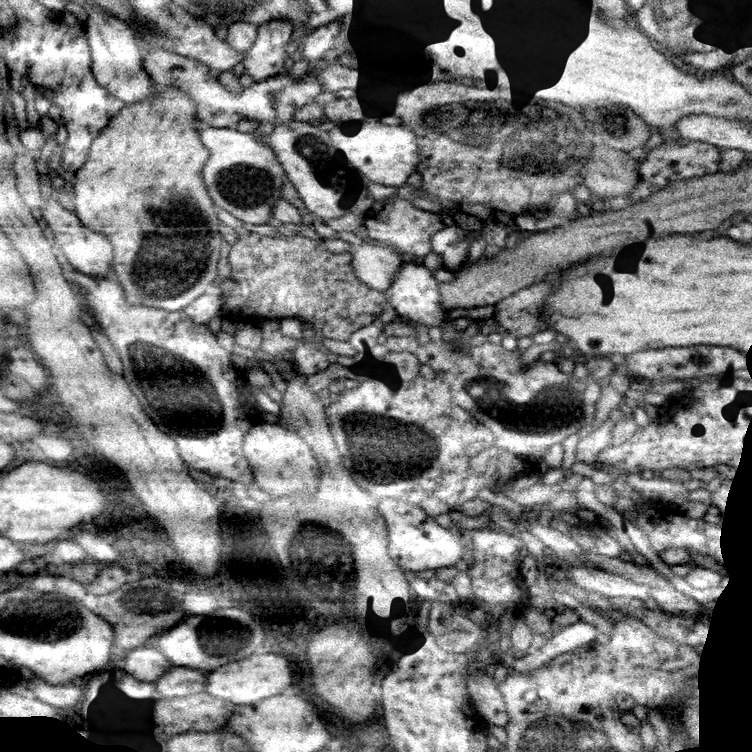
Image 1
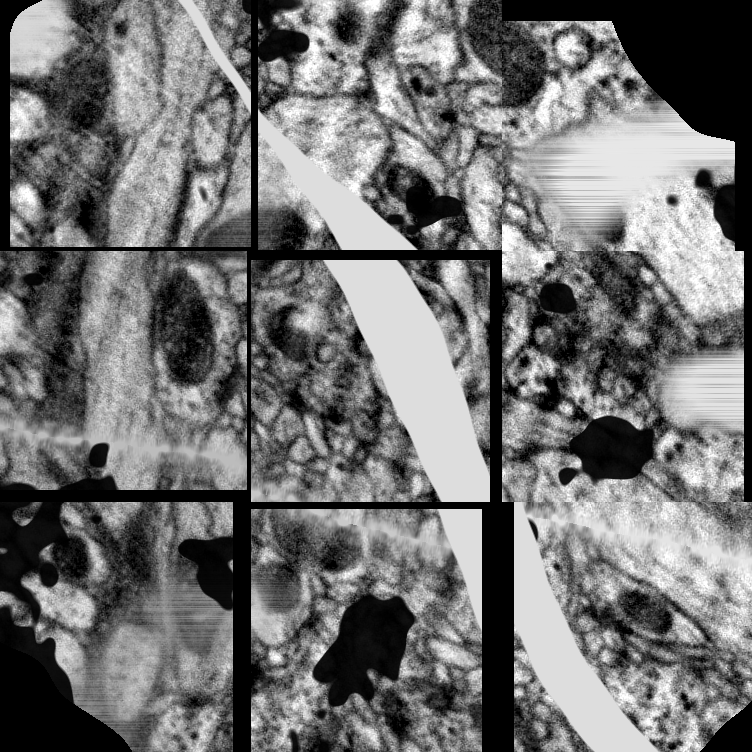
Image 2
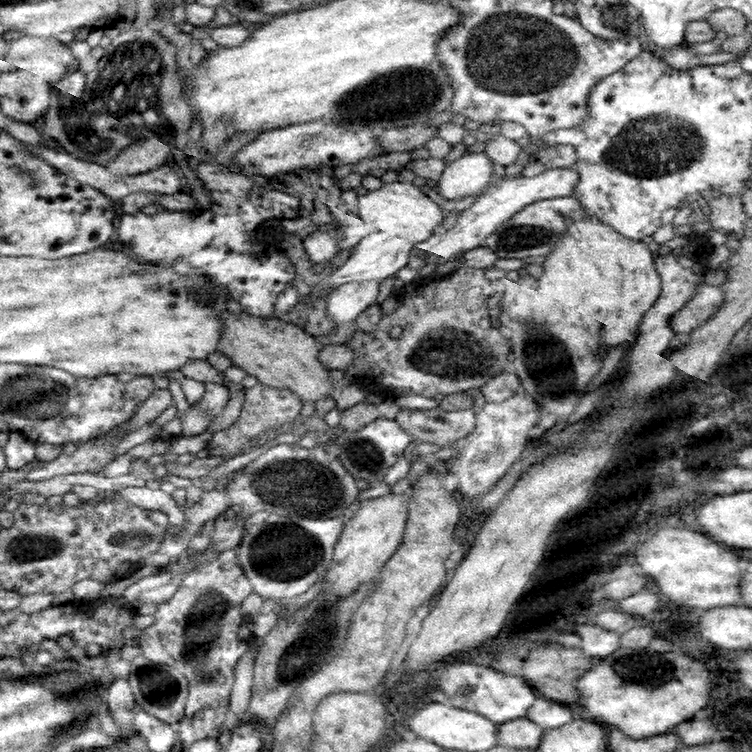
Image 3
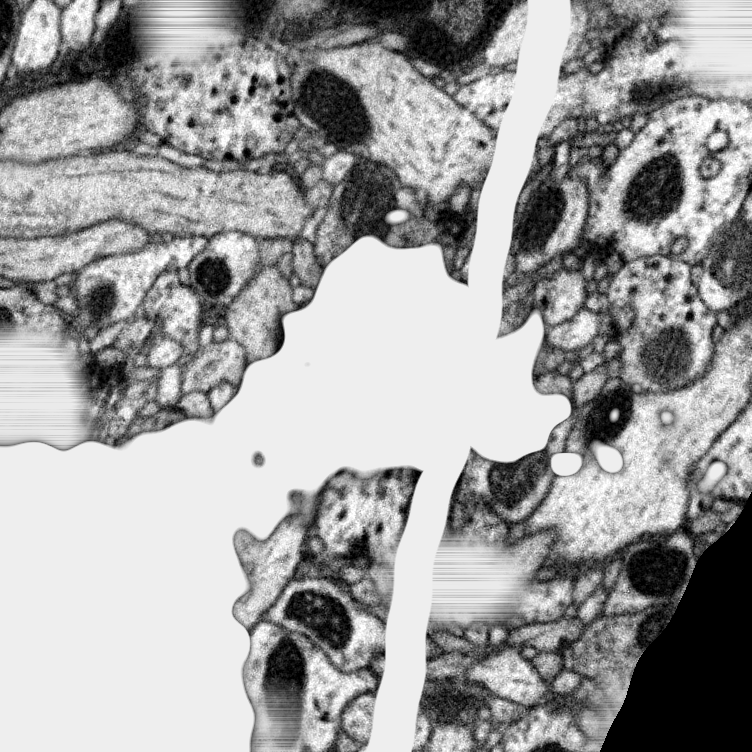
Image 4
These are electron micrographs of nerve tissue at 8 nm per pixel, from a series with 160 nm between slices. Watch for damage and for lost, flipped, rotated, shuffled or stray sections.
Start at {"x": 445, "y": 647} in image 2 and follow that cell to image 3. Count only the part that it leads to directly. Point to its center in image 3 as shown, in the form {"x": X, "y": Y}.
{"x": 157, "y": 502}

